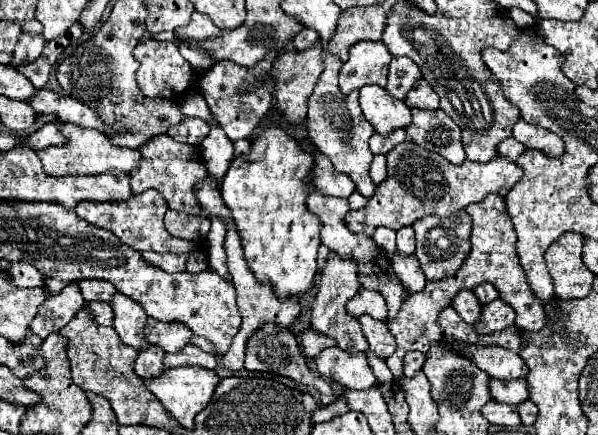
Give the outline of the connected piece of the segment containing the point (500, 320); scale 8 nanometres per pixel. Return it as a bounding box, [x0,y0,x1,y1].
[472,299,514,335]

